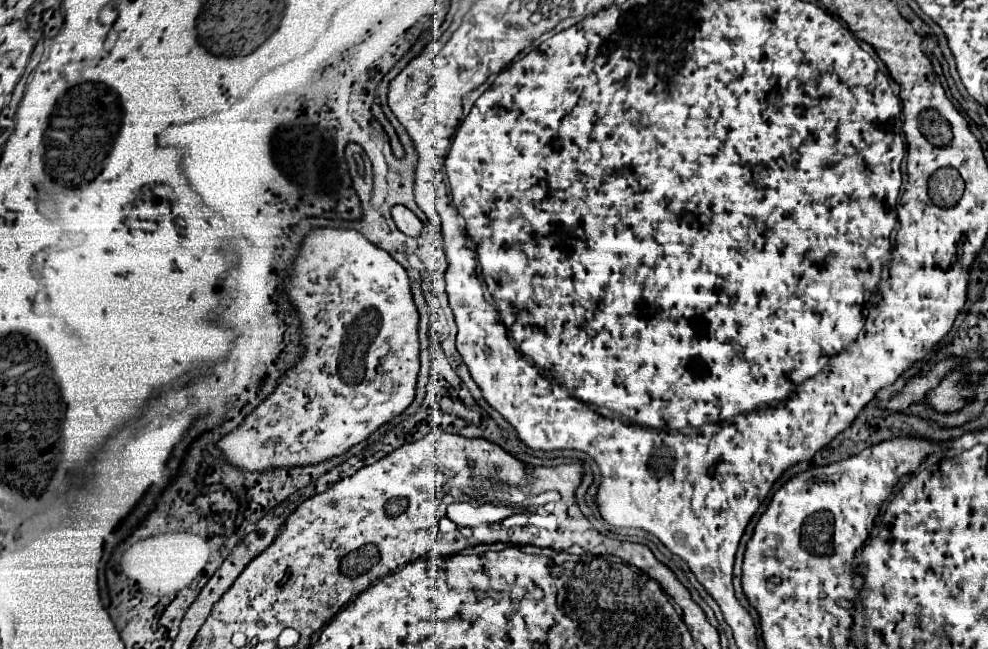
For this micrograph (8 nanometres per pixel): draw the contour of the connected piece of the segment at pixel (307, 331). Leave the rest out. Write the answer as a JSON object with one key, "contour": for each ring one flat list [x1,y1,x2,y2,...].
{"contour":[[315,227,305,235,299,255,287,271,285,295,301,319,301,359,285,371,275,391,237,429,219,439,217,449,239,471,265,473,279,467,317,465,339,457,401,415,415,399,419,313,405,267,353,229]]}

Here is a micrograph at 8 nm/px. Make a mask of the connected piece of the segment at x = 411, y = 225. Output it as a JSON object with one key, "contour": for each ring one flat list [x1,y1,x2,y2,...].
{"contour":[[395,205,391,209,393,213,393,219,395,219,395,225,405,233,405,235,411,235,411,237,417,237,423,229,423,223,413,215,411,209,407,209,405,205]]}

